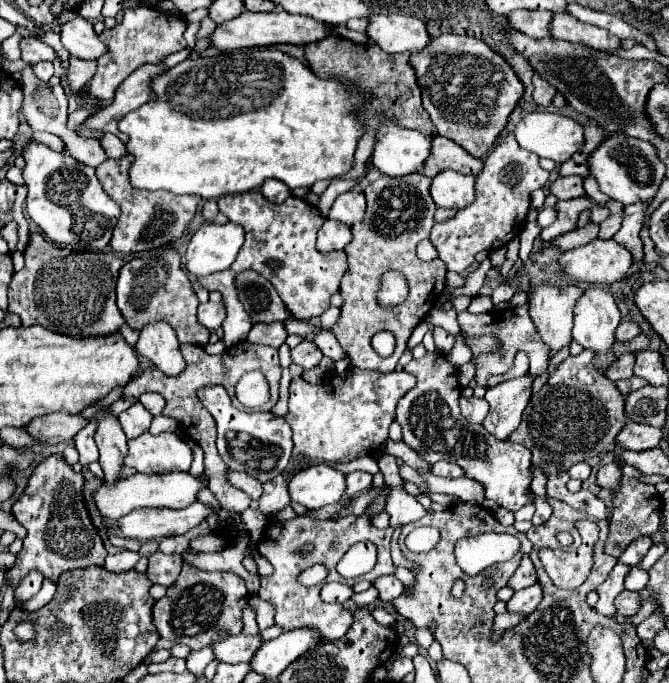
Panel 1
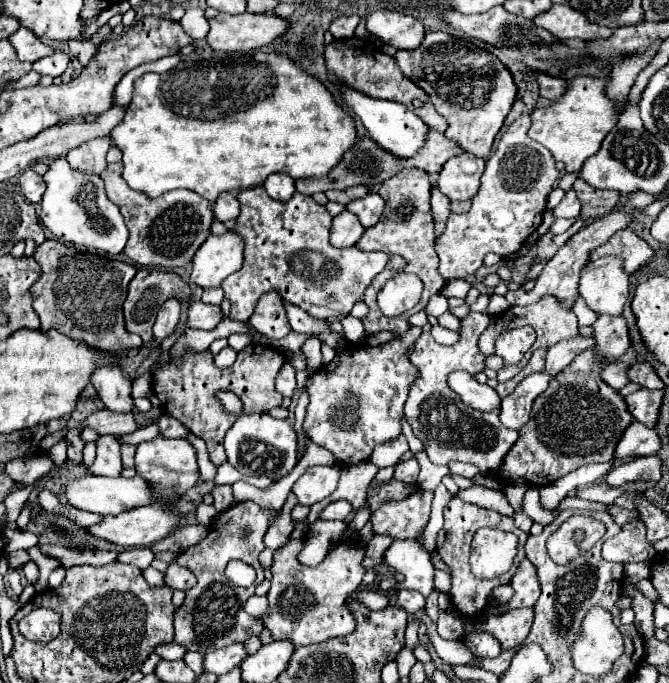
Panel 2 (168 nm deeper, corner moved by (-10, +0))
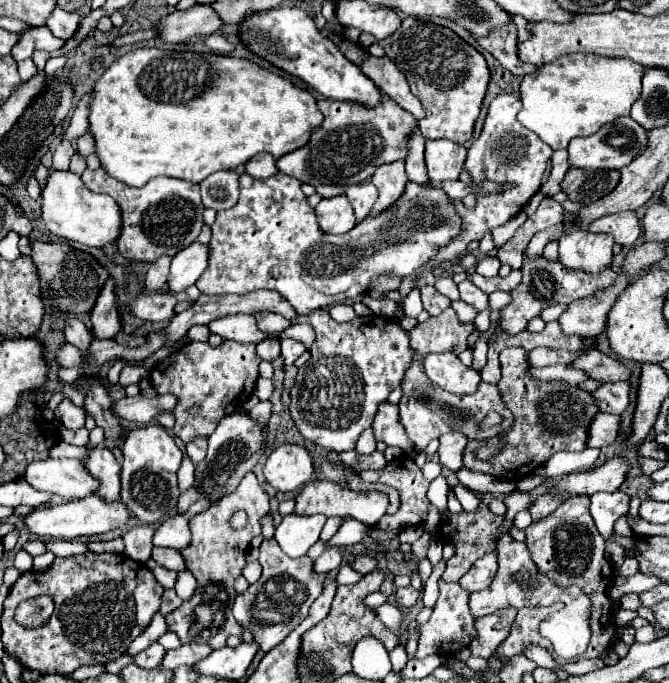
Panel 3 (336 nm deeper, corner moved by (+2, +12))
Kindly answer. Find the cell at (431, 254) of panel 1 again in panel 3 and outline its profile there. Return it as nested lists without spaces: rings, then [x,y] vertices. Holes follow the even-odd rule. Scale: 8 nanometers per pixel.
[[[416,132],[414,136],[410,136],[408,140],[408,156],[406,156],[406,174],[408,174],[408,180],[410,182],[416,182],[416,184],[430,184],[432,180],[428,178],[428,172],[426,172],[426,164],[424,164],[424,136],[420,136],[420,132]]]

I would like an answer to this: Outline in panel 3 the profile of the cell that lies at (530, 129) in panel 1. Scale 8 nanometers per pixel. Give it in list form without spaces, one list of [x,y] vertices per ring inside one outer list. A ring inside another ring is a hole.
[[[568,54],[558,58],[556,62],[540,66],[534,74],[524,76],[520,84],[520,100],[522,110],[518,112],[518,120],[524,128],[536,132],[552,150],[566,148],[568,142],[576,136],[592,136],[598,128],[606,122],[612,122],[618,116],[630,114],[630,106],[640,96],[640,80],[642,80],[644,66],[628,60],[628,58],[606,58],[596,54]]]

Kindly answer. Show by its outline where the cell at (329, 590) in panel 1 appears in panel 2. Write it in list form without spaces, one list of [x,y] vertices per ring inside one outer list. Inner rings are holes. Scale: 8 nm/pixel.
[[[372,536],[372,540],[368,542],[366,556],[364,556],[364,562],[362,562],[362,566],[366,570],[366,576],[362,580],[364,586],[372,586],[374,584],[374,578],[376,578],[374,568],[384,558],[384,552],[388,550],[390,544],[392,544],[392,538],[390,536]]]

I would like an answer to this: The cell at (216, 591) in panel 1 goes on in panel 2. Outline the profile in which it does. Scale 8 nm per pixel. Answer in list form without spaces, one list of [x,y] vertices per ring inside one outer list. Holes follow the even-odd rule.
[[[246,500],[238,502],[234,508],[220,512],[218,520],[210,526],[210,534],[196,546],[188,548],[178,556],[180,566],[188,566],[192,574],[196,574],[198,584],[186,592],[184,604],[174,614],[174,642],[186,646],[188,650],[206,654],[210,650],[226,648],[234,642],[244,642],[250,636],[258,636],[262,632],[260,624],[256,624],[256,618],[248,616],[244,610],[246,600],[254,594],[256,582],[264,580],[264,568],[258,560],[258,554],[266,548],[262,542],[264,532],[270,526],[270,520],[274,516],[274,510],[260,508],[256,502]],[[244,530],[250,530],[248,538],[244,538]],[[230,560],[244,560],[250,562],[250,566],[256,570],[256,582],[250,588],[240,588],[228,582],[224,576],[224,568]]]

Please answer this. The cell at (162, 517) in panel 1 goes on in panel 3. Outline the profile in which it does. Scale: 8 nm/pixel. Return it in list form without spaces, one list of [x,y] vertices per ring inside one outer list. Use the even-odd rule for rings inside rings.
[[[88,496],[82,500],[72,500],[68,504],[54,506],[54,508],[34,508],[26,516],[26,524],[28,524],[30,532],[34,532],[38,536],[54,538],[54,540],[58,540],[58,538],[70,540],[70,538],[78,538],[78,536],[104,534],[104,532],[122,528],[128,522],[130,522],[130,512],[122,500],[114,500],[112,504],[108,504],[108,502],[100,500],[100,496]]]

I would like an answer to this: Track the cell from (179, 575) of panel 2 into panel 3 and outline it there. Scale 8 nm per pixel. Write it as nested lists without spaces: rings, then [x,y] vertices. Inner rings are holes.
[[[182,570],[178,572],[178,578],[176,578],[176,594],[182,598],[182,600],[188,600],[192,594],[194,594],[194,588],[196,588],[196,578],[192,576],[190,570]]]

